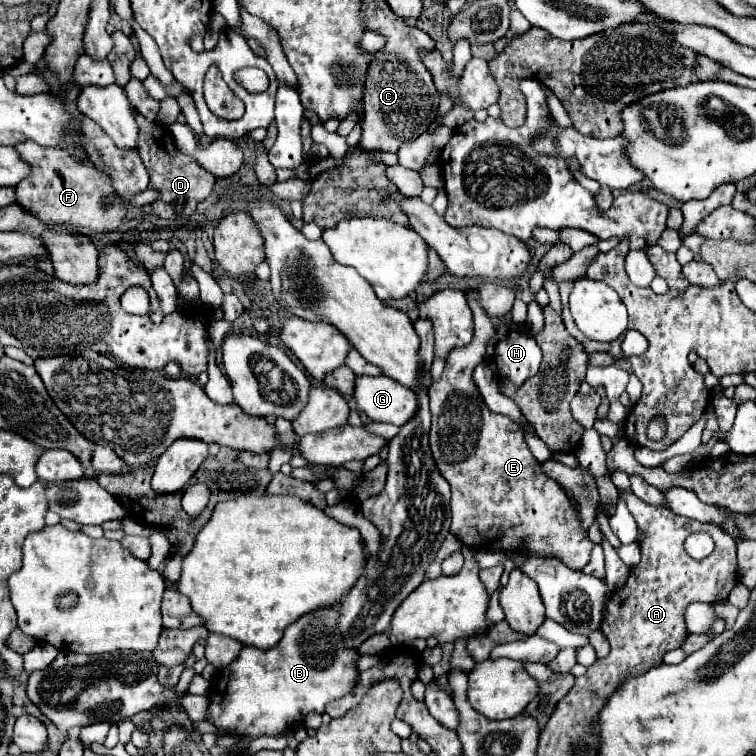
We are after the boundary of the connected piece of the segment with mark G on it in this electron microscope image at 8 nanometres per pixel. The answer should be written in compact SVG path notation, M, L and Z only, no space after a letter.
M358 375L354 379L354 401L368 419L398 427L414 415L414 409L418 409L412 389L386 375Z

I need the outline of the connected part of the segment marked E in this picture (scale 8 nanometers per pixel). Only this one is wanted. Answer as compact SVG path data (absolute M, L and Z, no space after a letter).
M468 288L465 294L473 313L474 339L470 345L452 351L452 355L446 359L446 369L442 377L430 387L430 449L438 471L452 487L452 535L458 537L462 545L476 551L552 555L564 561L570 569L580 571L588 565L594 543L588 539L588 529L582 525L578 509L574 507L568 493L554 479L540 471L540 461L526 445L524 429L510 417L492 413L472 381L472 371L480 361L484 361L486 345L496 335L496 329L488 315L482 311L475 289Z

